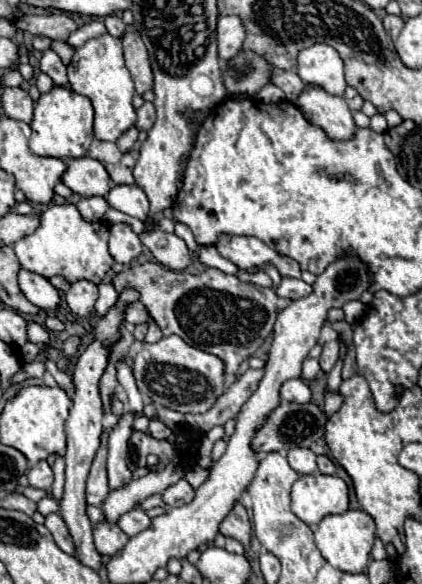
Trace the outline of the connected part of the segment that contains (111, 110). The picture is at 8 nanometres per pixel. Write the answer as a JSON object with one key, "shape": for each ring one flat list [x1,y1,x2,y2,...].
{"shape":[[105,34,99,38,87,40,75,52,73,62,69,64,69,82,77,94,87,96,93,104,93,110,95,110,93,132,97,140,115,142,121,134,125,134,137,122,135,108,131,104,135,88,133,88,129,70,125,68,125,62,123,62,121,38,113,38,111,34]]}

